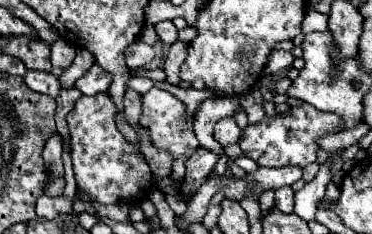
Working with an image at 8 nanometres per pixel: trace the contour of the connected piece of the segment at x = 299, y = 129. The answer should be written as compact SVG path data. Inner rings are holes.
M299 105L299 107L291 107L291 111L281 113L275 118L265 116L260 122L249 125L239 139L239 147L243 155L251 157L261 167L295 165L303 169L305 165L317 161L317 151L319 151L317 139L327 133L337 133L341 129L343 129L343 119L339 115L317 111L311 105ZM263 143L267 147L261 147Z

